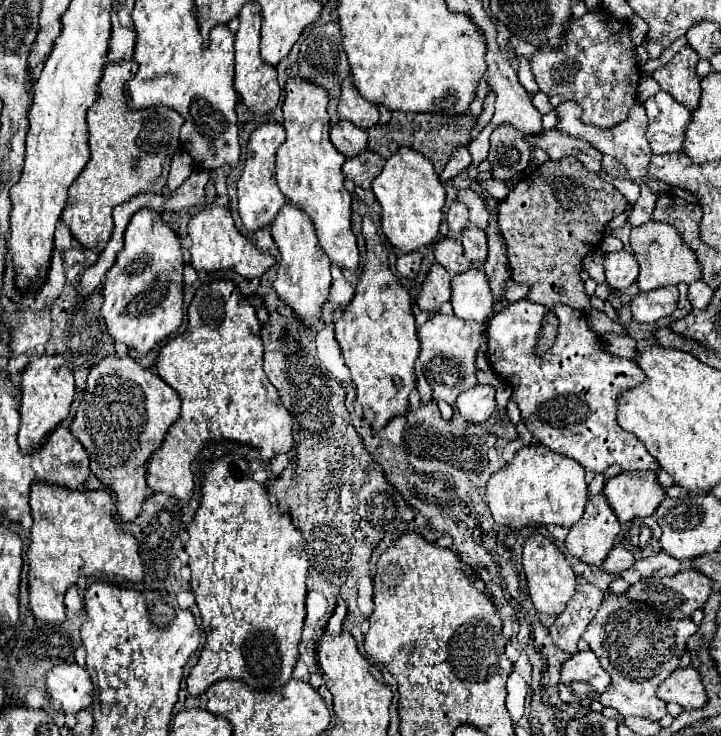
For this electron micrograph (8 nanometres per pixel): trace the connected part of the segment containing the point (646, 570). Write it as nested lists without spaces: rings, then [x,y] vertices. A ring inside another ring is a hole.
[[[660,551],[658,555],[638,559],[632,567],[640,571],[642,577],[666,577],[666,575],[676,575],[680,571],[680,561],[670,557],[666,551]]]

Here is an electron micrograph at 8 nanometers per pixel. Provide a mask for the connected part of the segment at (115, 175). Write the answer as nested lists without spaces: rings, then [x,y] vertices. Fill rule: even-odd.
[[[114,61],[104,69],[100,81],[100,99],[88,111],[88,133],[90,133],[90,161],[70,185],[70,193],[62,219],[68,223],[76,241],[88,249],[102,251],[112,235],[112,209],[124,201],[130,201],[138,193],[154,191],[162,193],[168,179],[168,169],[174,151],[180,147],[180,127],[184,117],[166,107],[156,105],[140,111],[132,111],[124,99],[124,83],[134,75],[138,63]]]

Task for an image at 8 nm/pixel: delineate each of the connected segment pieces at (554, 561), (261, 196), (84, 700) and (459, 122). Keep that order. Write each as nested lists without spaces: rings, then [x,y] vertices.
[[[534,533],[524,543],[522,565],[526,571],[530,599],[536,607],[536,611],[544,613],[544,615],[552,615],[552,617],[560,615],[566,609],[566,603],[572,599],[574,587],[576,587],[574,571],[572,571],[570,563],[566,561],[564,553],[548,537],[544,537],[542,533]]]
[[[266,121],[254,129],[254,133],[248,139],[248,151],[246,151],[246,163],[242,177],[238,181],[238,211],[242,217],[242,223],[248,231],[258,231],[262,227],[268,227],[282,205],[286,203],[286,197],[278,189],[274,181],[274,161],[276,161],[276,151],[284,143],[286,131],[282,123],[278,121]]]
[[[62,663],[48,671],[46,687],[52,701],[60,703],[64,713],[76,715],[92,705],[92,679],[78,663]]]
[[[392,111],[392,119],[388,125],[374,125],[368,129],[368,149],[382,155],[384,159],[392,157],[400,147],[408,147],[416,153],[422,153],[434,163],[436,173],[440,175],[444,165],[448,163],[452,151],[460,145],[468,145],[470,131],[474,129],[476,119],[468,113],[462,117],[444,117],[438,113],[404,113]]]

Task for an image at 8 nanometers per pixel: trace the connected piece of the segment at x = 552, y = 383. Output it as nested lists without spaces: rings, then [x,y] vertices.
[[[522,299],[510,303],[488,321],[490,365],[512,385],[512,399],[522,411],[524,425],[550,451],[578,461],[588,471],[602,473],[610,465],[620,465],[622,471],[658,471],[658,461],[616,421],[616,397],[624,389],[642,383],[644,373],[634,361],[606,353],[600,337],[588,327],[584,315],[566,305],[552,307],[560,323],[554,347],[544,355],[536,355],[538,333],[548,311],[546,305]]]

